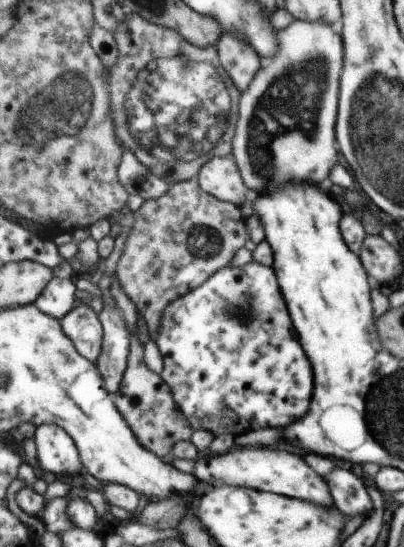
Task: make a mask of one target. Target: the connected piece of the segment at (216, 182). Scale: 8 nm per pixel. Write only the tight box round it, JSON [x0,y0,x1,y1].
[196,157,246,206]

